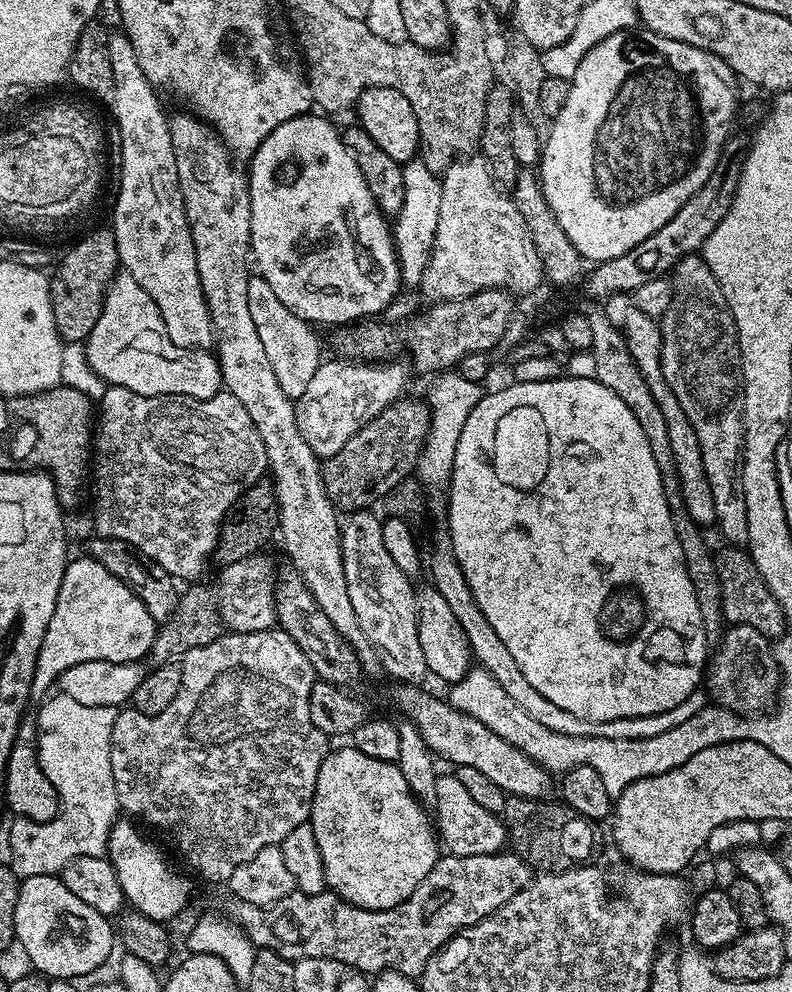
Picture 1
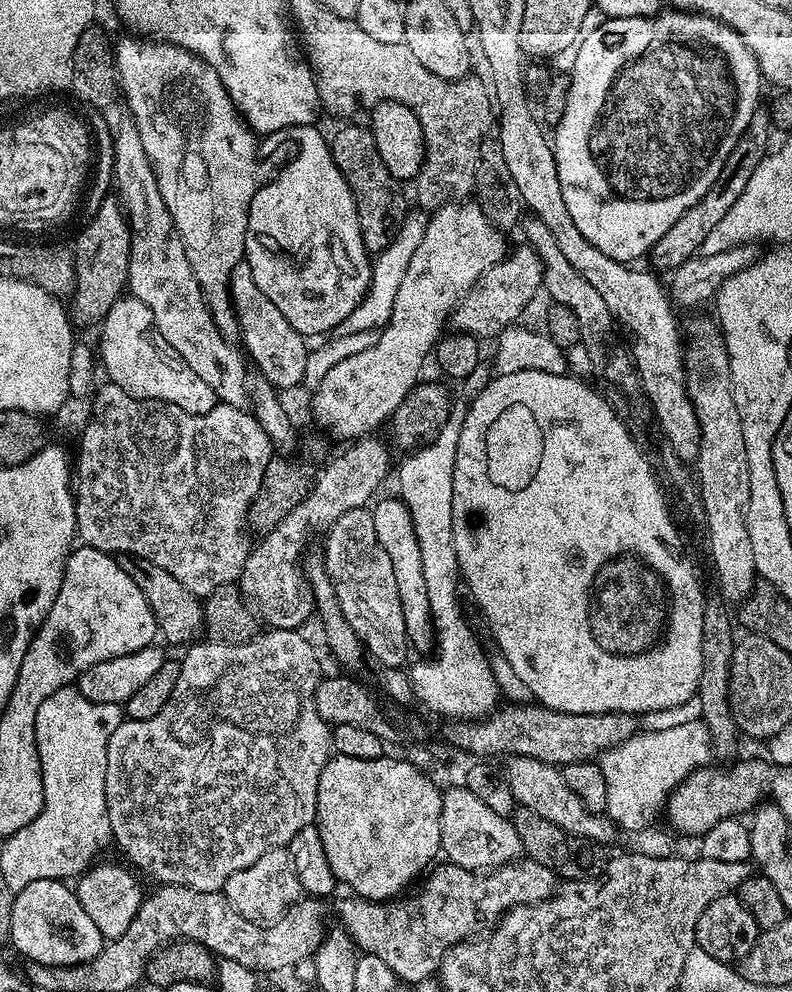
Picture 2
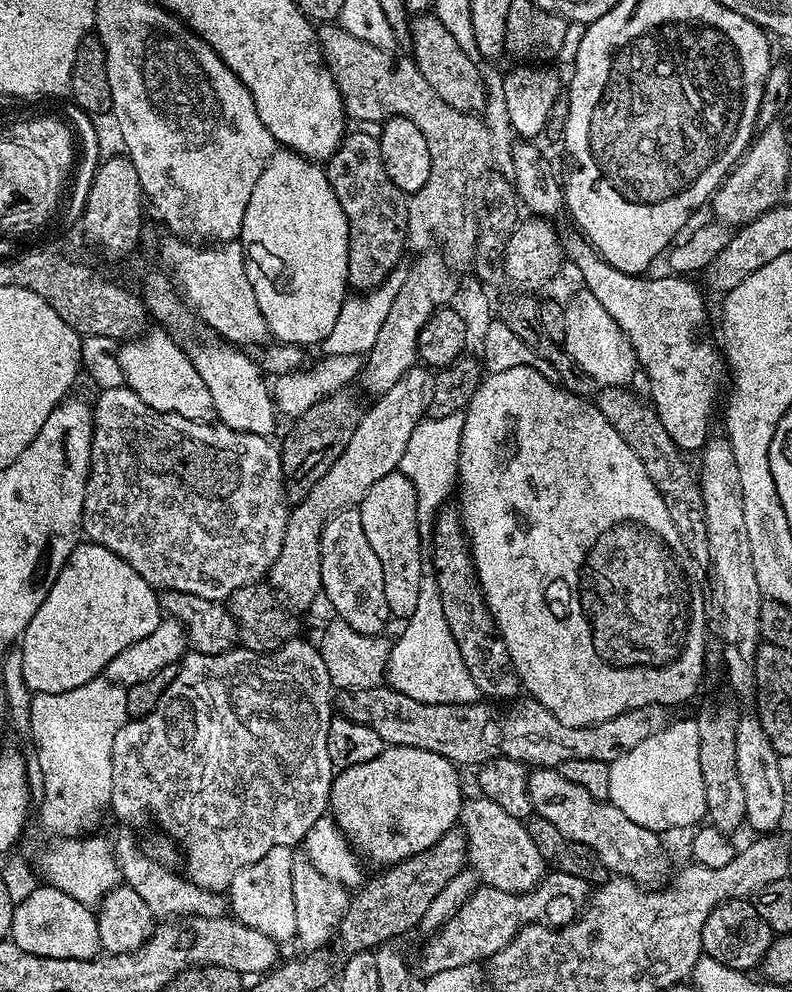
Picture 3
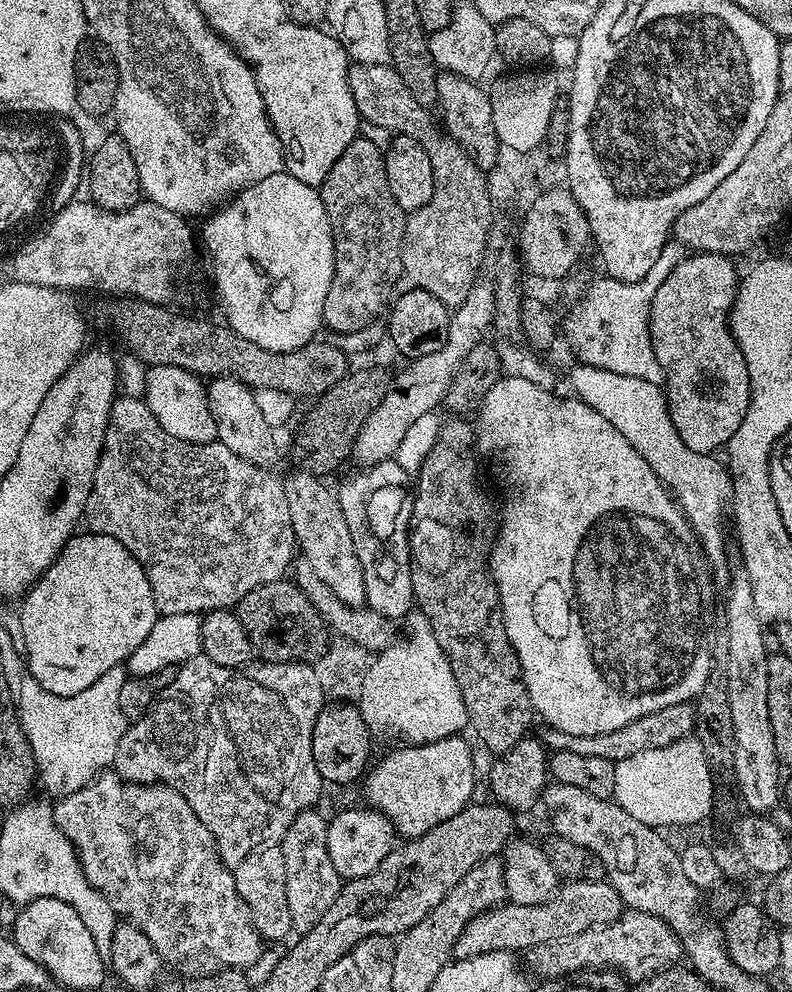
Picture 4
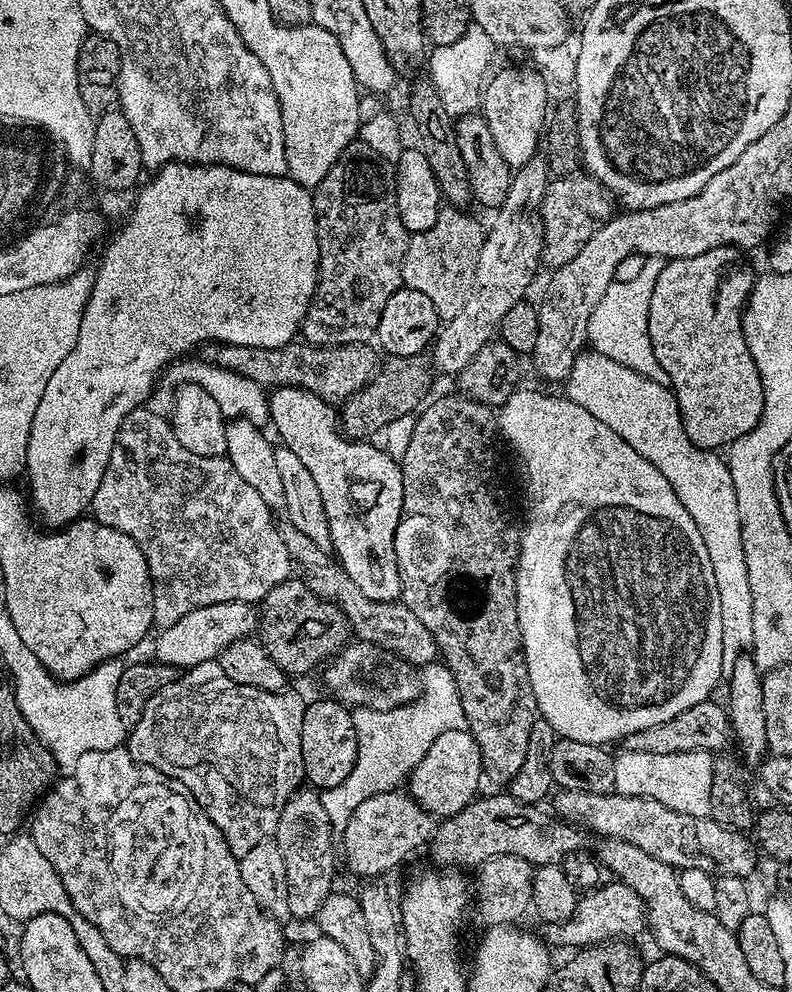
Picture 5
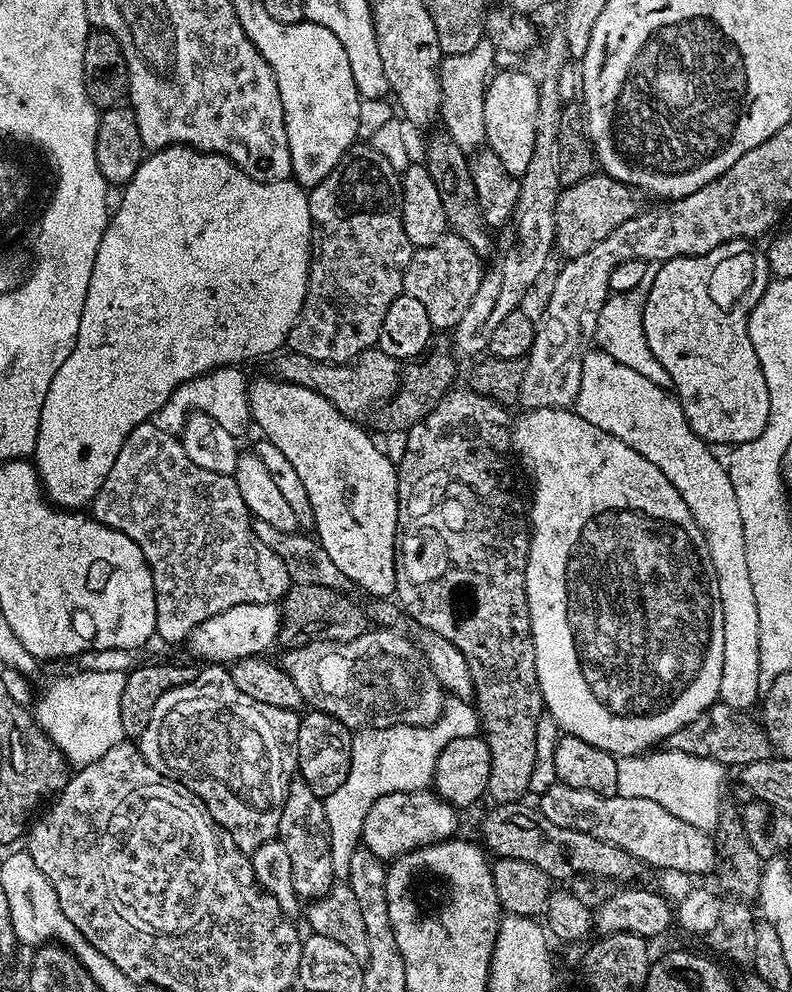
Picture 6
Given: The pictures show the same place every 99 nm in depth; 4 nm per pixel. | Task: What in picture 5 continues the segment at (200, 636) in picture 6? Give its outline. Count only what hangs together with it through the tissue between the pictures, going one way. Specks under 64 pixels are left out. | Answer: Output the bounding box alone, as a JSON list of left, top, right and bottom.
[155,602,258,670]

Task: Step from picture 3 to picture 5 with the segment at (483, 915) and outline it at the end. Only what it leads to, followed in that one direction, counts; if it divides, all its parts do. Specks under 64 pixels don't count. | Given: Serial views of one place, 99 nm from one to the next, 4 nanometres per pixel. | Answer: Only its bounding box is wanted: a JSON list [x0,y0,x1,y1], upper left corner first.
[542,882,646,950]

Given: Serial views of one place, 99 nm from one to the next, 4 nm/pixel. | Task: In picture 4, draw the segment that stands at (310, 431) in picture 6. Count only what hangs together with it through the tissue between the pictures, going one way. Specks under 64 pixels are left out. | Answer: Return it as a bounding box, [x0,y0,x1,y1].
[338,459,414,622]

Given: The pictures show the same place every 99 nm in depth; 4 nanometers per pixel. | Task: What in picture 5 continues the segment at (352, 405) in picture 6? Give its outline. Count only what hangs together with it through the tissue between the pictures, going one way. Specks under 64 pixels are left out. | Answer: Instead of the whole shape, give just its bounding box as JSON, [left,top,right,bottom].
[202,342,378,406]

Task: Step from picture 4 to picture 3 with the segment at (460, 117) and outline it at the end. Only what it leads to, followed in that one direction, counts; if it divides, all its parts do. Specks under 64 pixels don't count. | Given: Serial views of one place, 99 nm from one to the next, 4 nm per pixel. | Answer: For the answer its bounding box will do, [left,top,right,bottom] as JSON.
[411,14,486,114]

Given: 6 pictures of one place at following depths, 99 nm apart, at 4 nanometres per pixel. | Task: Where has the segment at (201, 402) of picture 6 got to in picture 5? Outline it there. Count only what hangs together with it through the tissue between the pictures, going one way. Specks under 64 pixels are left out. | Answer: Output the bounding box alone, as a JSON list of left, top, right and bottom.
[146,358,269,426]

